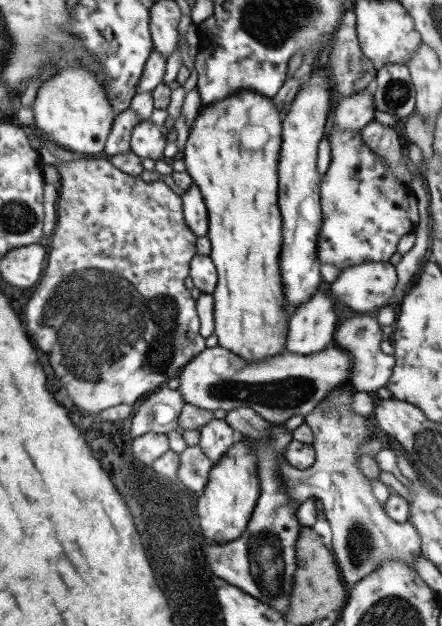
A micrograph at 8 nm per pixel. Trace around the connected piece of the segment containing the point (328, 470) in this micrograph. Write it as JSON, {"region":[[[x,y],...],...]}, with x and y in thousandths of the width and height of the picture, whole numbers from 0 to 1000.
{"region":[[[767,613],[688,665],[706,690],[713,727],[699,748],[663,749],[636,736],[627,741],[645,791],[667,807],[706,796],[731,816],[751,853],[749,882],[785,938],[839,919],[869,896],[905,896],[937,911],[937,891],[952,888],[950,861],[934,839],[923,831],[900,835],[871,821],[839,784],[839,770],[812,751],[808,719],[842,695],[826,677],[830,668],[794,653],[799,626],[785,613]]]}

